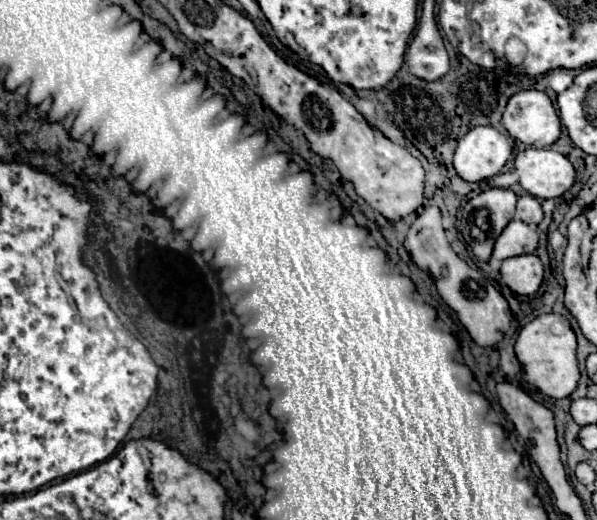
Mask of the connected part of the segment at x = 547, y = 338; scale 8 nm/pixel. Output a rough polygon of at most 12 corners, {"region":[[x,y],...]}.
{"region":[[546,313],[514,349],[540,393],[564,399],[578,385],[576,335]]}

